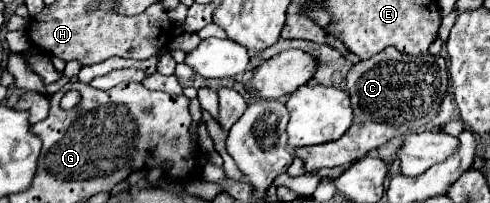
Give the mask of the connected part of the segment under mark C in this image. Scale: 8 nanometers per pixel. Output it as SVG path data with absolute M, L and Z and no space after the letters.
M387 47L371 59L353 65L347 75L347 91L355 111L355 119L349 131L333 143L295 149L295 157L303 161L305 171L337 165L349 167L357 159L365 157L367 151L383 145L385 141L401 137L405 131L417 131L419 127L431 123L439 113L439 105L447 93L447 87L449 73L443 57L401 55L395 47Z

